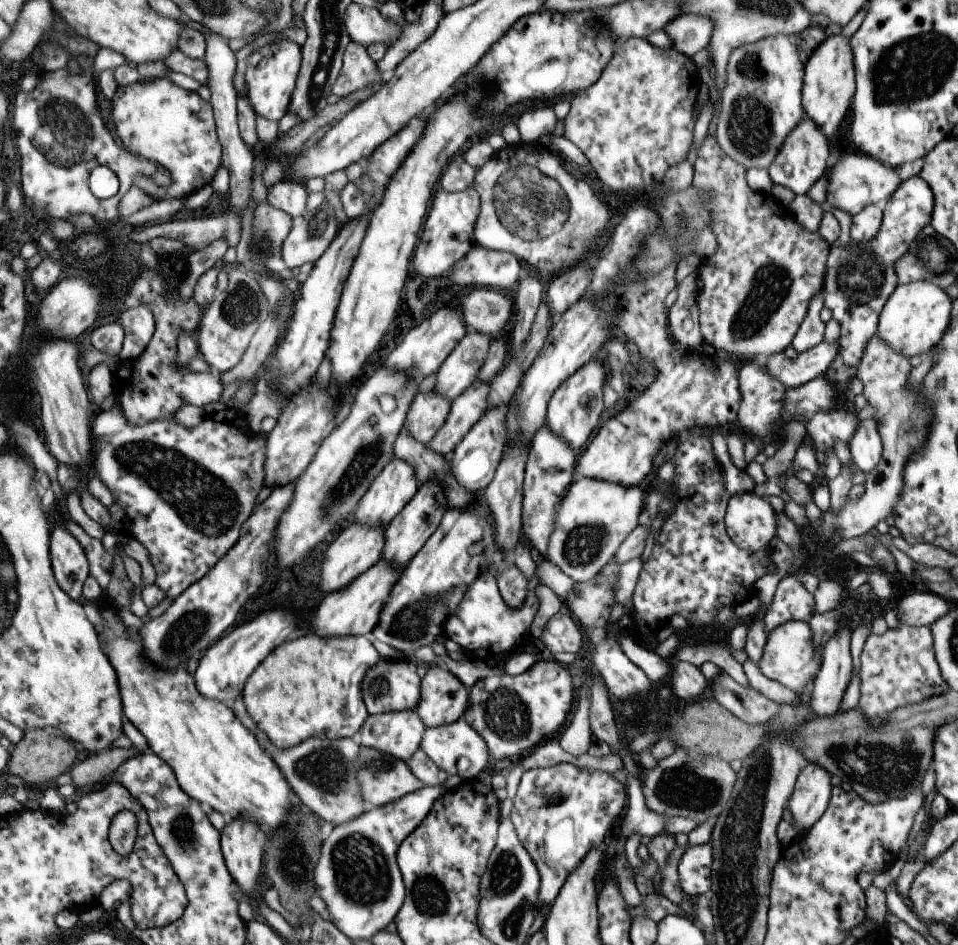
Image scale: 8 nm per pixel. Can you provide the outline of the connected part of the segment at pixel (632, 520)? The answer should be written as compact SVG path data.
M587 477L573 481L567 487L558 506L554 527L550 532L543 558L552 562L573 582L591 580L603 566L611 562L620 542L638 525L637 516L643 511L645 494L647 492L641 489L638 484L626 487Z

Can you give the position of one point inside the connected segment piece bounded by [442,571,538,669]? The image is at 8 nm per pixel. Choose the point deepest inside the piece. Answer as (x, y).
(485, 628)

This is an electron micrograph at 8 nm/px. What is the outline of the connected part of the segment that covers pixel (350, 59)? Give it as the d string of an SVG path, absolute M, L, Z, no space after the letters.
M351 40L345 51L344 65L334 84L333 94L342 99L375 83L383 84L375 63L367 55L366 46Z

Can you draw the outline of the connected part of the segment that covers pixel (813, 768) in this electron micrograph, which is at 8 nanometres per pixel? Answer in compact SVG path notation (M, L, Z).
M806 763L796 776L786 807L800 828L810 828L827 808L832 787L829 777L825 769L813 763Z

